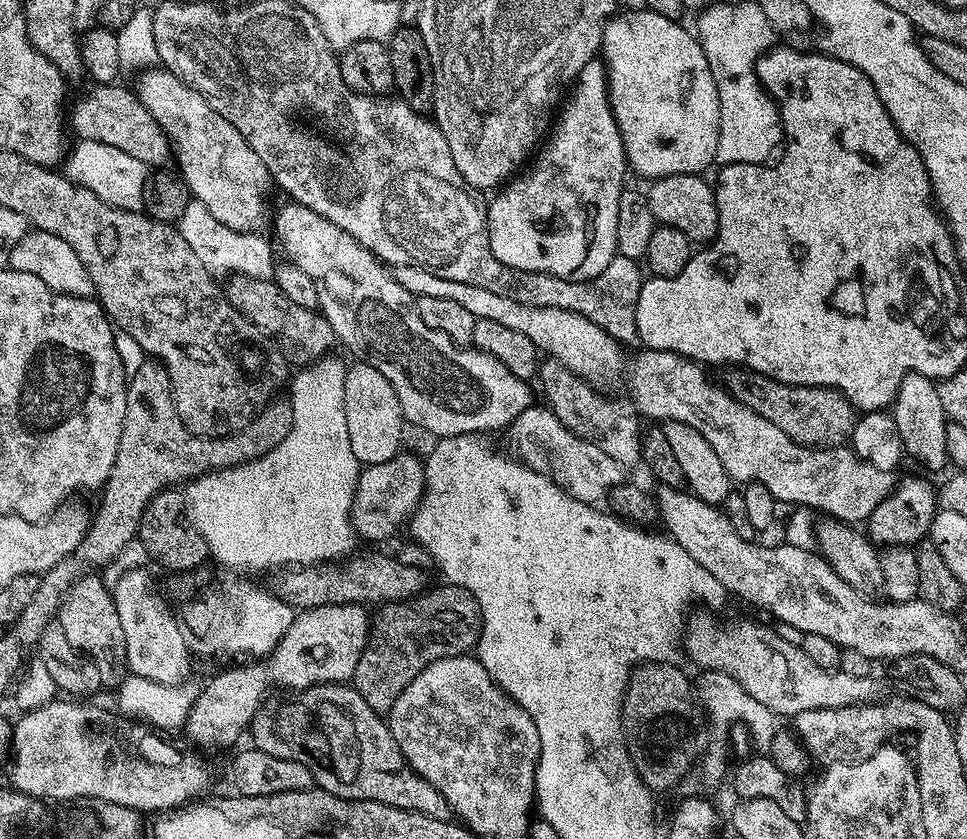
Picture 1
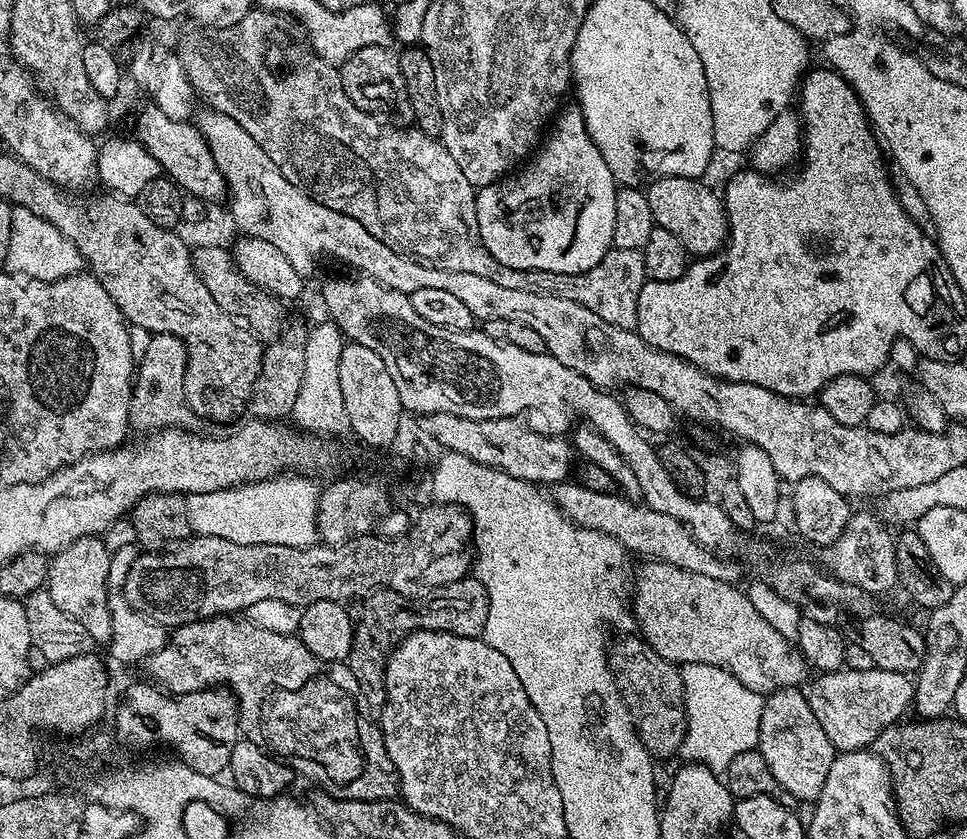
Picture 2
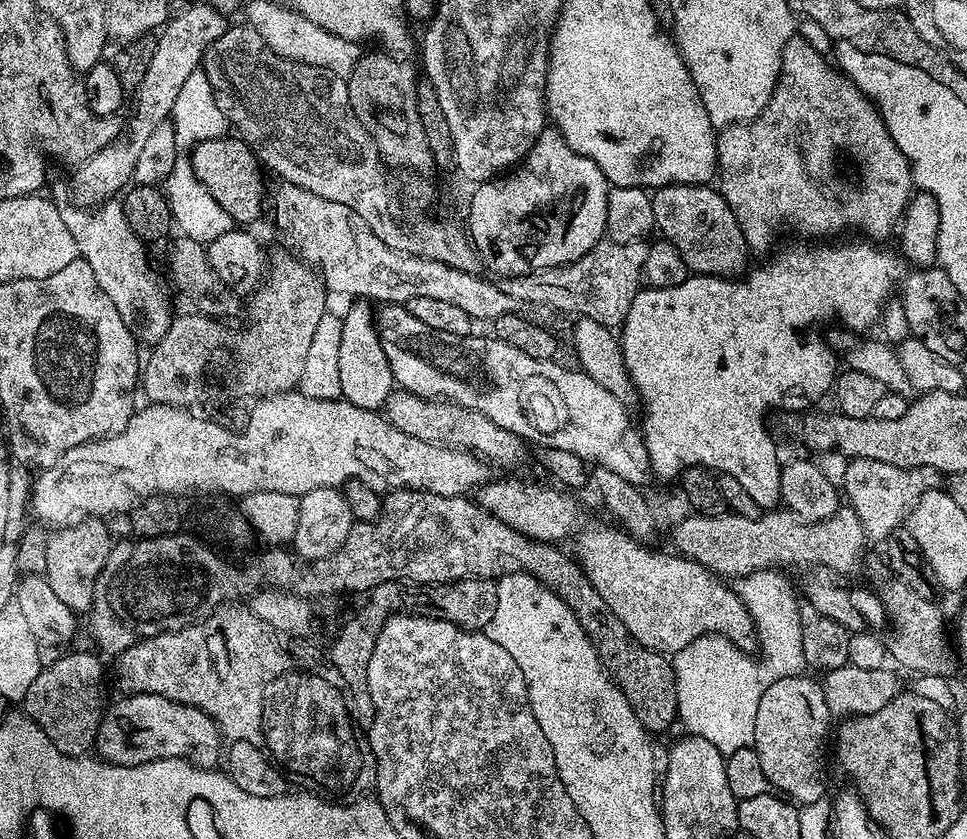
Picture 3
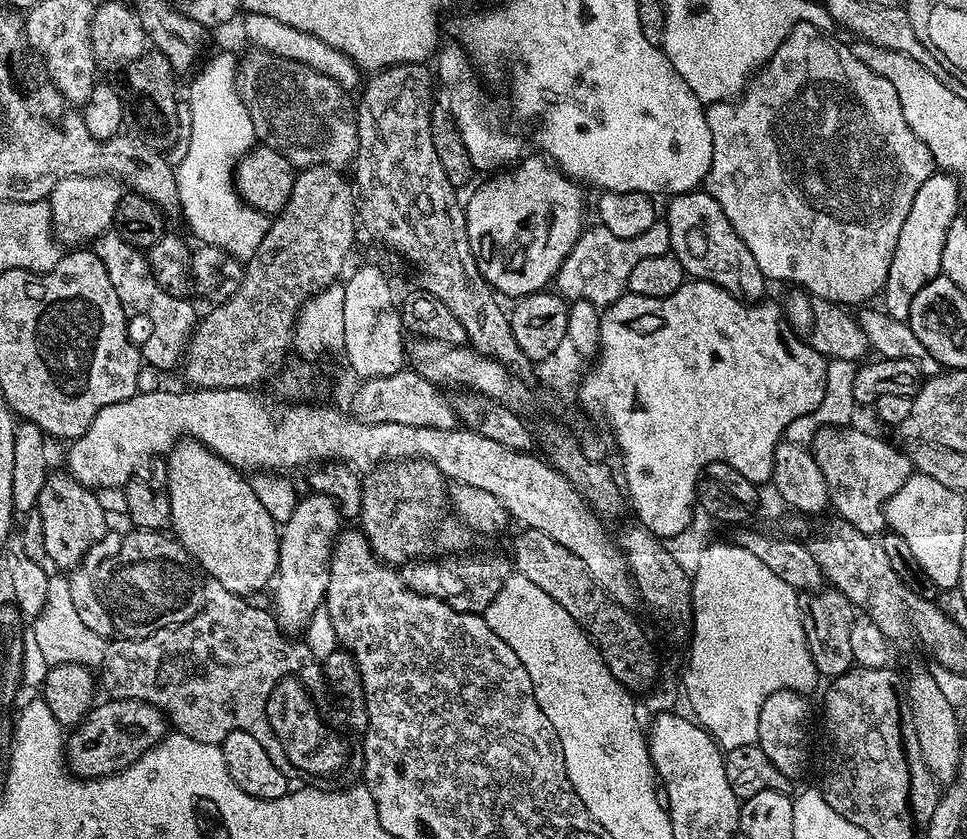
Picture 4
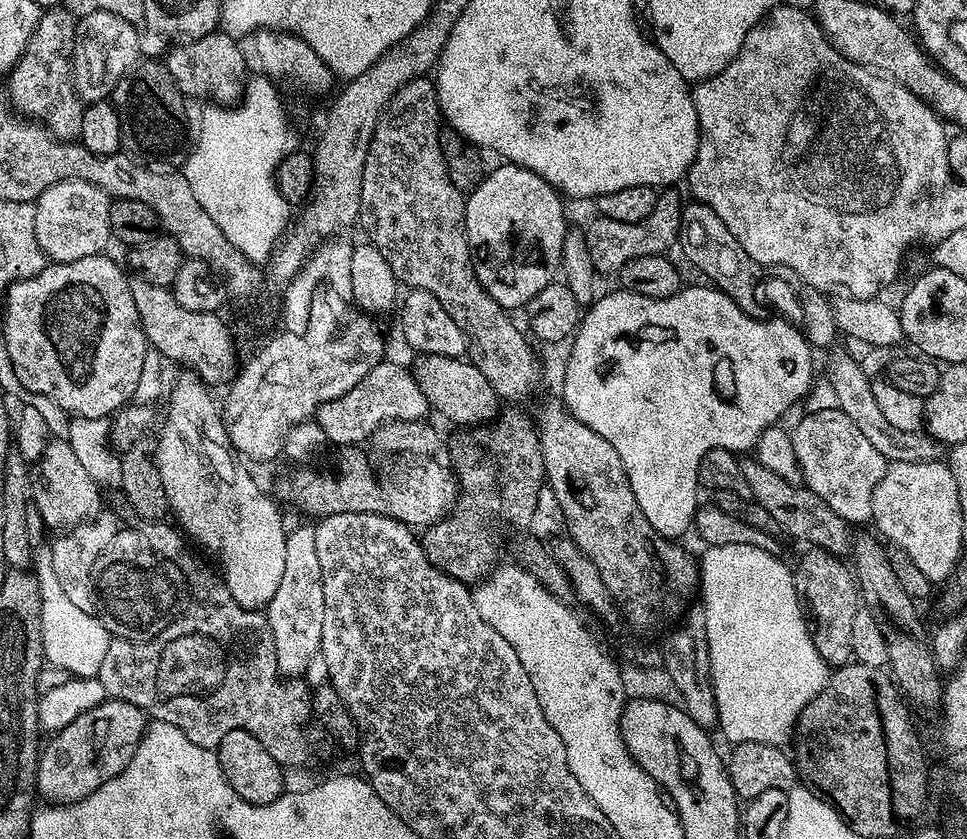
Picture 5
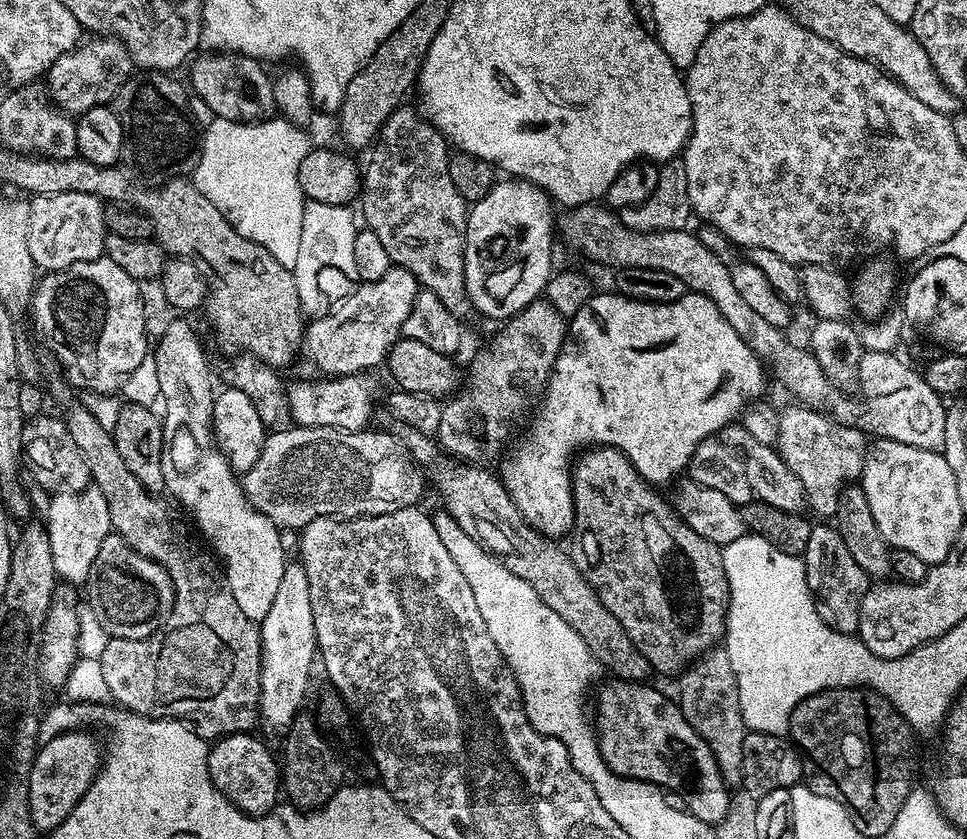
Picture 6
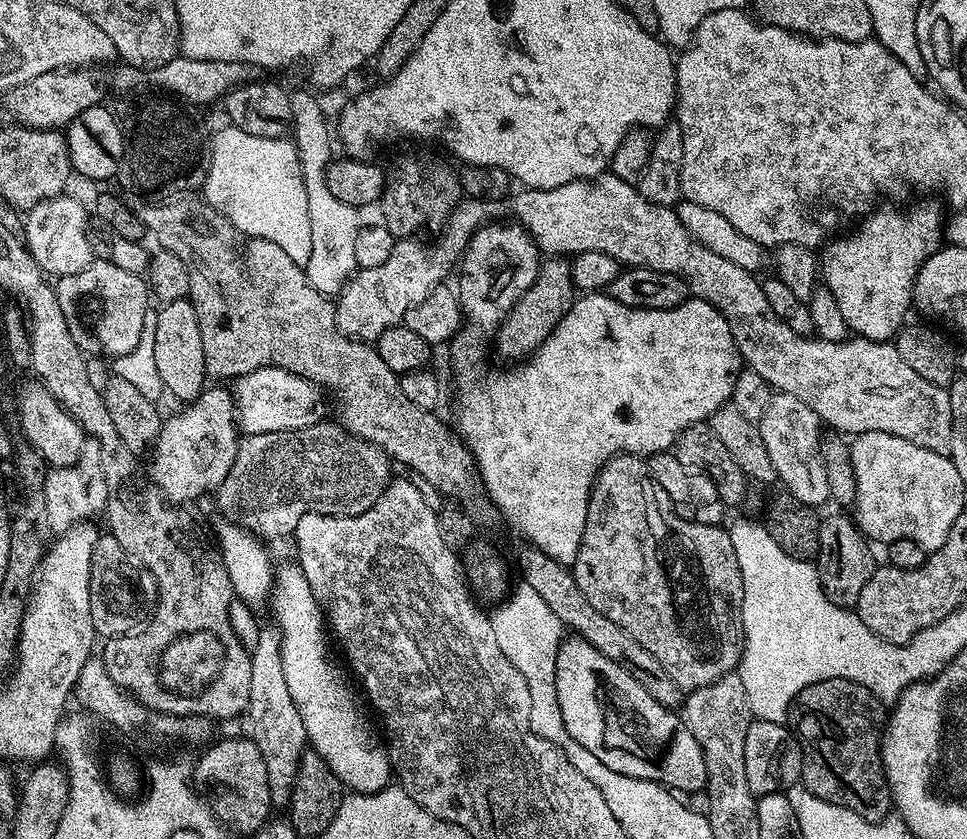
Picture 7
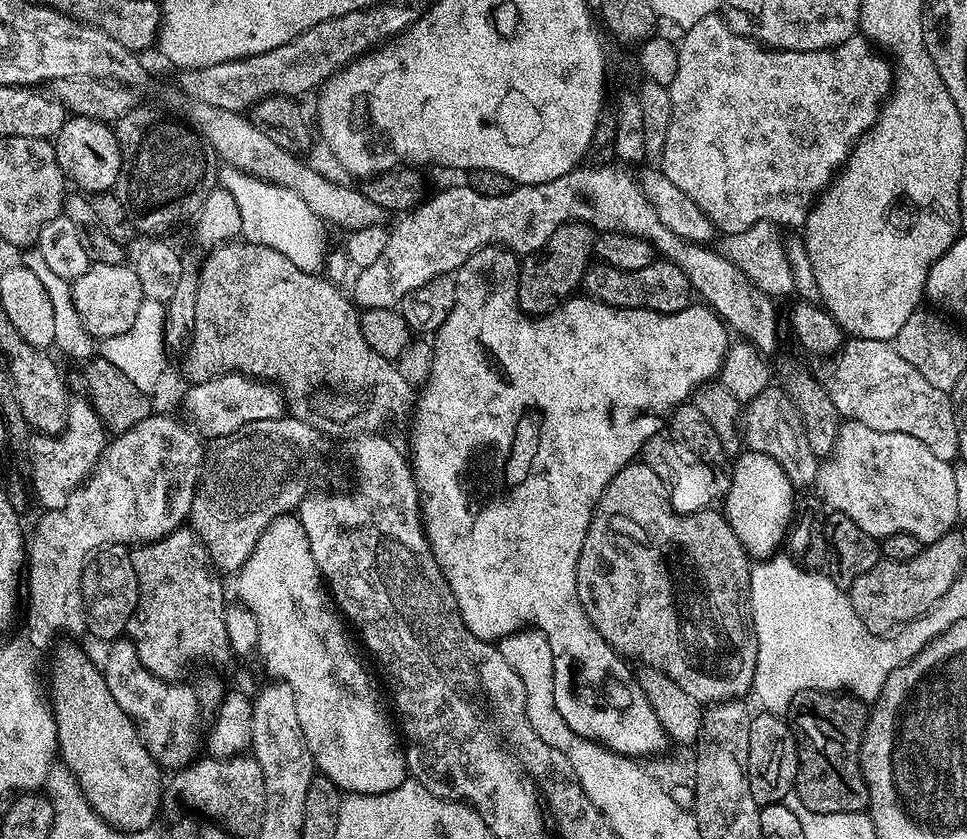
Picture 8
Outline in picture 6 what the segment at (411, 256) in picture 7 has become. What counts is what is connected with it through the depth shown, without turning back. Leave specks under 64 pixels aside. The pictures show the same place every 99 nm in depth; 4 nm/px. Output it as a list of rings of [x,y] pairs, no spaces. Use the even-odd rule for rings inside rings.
[[[395,266],[382,274],[382,278],[357,283],[335,307],[307,325],[302,356],[324,378],[376,370],[372,368],[379,364],[381,367],[387,361],[390,349],[401,339],[406,314],[410,314],[414,306],[417,291],[414,274]]]

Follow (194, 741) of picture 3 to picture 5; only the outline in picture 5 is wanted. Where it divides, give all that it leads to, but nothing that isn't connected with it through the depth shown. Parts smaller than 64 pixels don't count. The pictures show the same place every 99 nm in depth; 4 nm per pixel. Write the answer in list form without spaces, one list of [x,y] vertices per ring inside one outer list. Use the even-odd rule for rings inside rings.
[[[107,698],[100,705],[94,706],[92,710],[86,710],[84,714],[78,715],[69,725],[57,731],[52,736],[53,740],[43,745],[40,750],[40,758],[36,762],[36,791],[45,801],[52,804],[73,804],[98,790],[110,778],[122,774],[126,766],[130,766],[130,758],[140,745],[140,739],[144,736],[144,729],[150,723],[149,717],[138,706],[130,702],[113,700]]]

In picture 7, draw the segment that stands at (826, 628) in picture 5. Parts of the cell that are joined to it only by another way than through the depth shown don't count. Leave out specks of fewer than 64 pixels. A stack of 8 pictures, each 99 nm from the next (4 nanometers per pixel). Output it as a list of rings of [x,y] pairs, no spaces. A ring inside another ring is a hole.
[[[825,515],[821,519],[818,530],[818,550],[814,563],[816,572],[820,575],[820,586],[824,589],[824,593],[838,607],[851,609],[862,594],[862,586],[870,582],[872,573],[878,567],[878,561],[872,557],[873,545],[857,527],[855,521],[849,515],[840,515],[844,516],[827,517]]]

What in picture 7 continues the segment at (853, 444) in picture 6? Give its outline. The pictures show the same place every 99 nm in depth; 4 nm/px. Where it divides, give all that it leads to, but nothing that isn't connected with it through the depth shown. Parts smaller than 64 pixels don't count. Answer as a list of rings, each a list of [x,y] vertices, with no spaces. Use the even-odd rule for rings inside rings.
[[[773,391],[770,406],[766,406],[766,414],[762,414],[758,423],[766,454],[770,454],[770,462],[774,462],[777,481],[781,485],[784,483],[783,491],[803,504],[827,505],[830,497],[820,453],[822,421],[814,414],[814,410],[810,410],[806,402],[798,402],[794,394]]]

